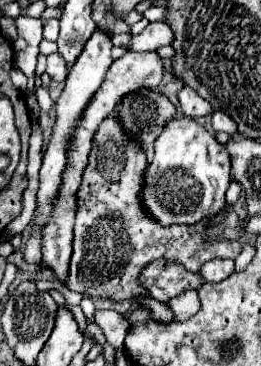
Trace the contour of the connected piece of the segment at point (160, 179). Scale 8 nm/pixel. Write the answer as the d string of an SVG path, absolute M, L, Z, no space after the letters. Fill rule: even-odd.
M175 117L167 121L153 149L153 161L143 173L141 205L159 225L193 223L225 205L225 191L231 183L229 153L205 127L189 117Z

